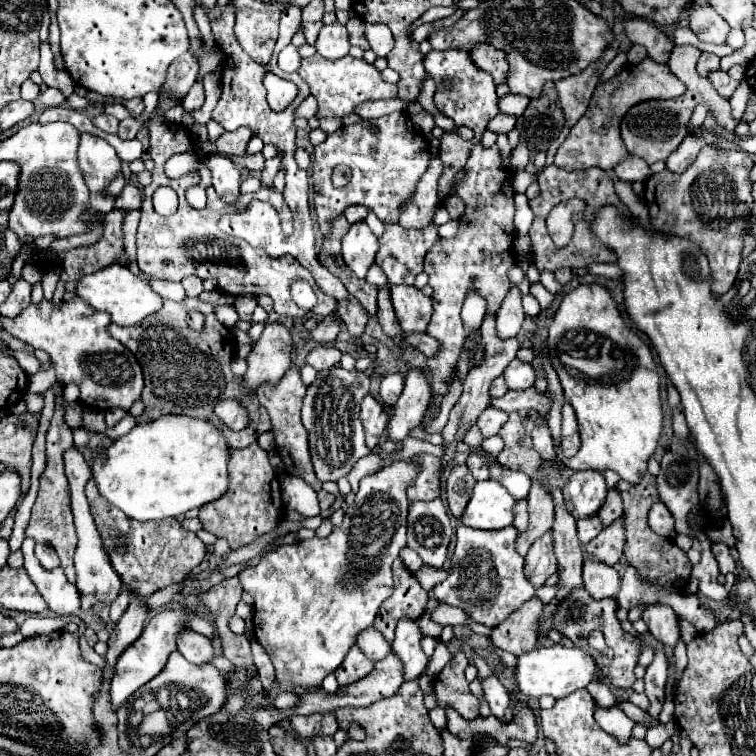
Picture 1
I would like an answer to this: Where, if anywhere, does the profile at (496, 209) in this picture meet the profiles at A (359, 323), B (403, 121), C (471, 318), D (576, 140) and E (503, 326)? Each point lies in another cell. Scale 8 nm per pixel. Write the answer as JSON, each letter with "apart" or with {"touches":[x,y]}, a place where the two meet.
{"A":"apart","B":"apart","C":{"touches":[464,302]},"D":"apart","E":{"touches":[504,300]}}

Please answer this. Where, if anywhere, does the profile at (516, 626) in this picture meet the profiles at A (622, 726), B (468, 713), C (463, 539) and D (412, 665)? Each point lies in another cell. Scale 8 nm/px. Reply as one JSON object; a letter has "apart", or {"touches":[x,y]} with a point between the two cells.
{"A":"apart","B":"apart","C":{"touches":[512,612]},"D":"apart"}

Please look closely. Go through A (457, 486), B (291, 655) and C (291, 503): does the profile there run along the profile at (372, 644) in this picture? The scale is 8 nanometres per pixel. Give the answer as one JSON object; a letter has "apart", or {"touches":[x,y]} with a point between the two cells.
{"A":"apart","B":{"touches":[361,631]},"C":"apart"}

